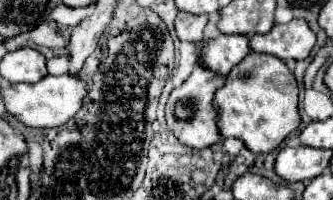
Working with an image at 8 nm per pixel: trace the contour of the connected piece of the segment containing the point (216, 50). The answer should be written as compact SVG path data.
M217 35L201 47L199 59L215 73L229 75L235 63L241 63L249 53L247 35Z

